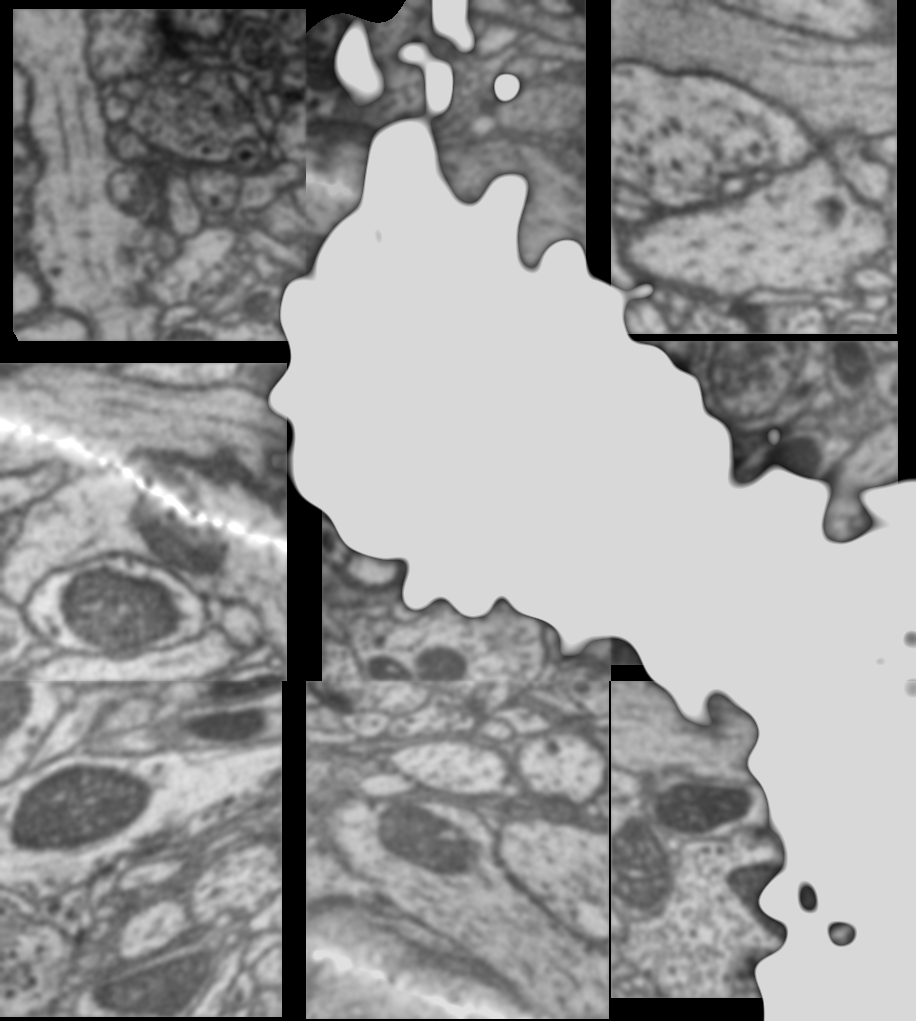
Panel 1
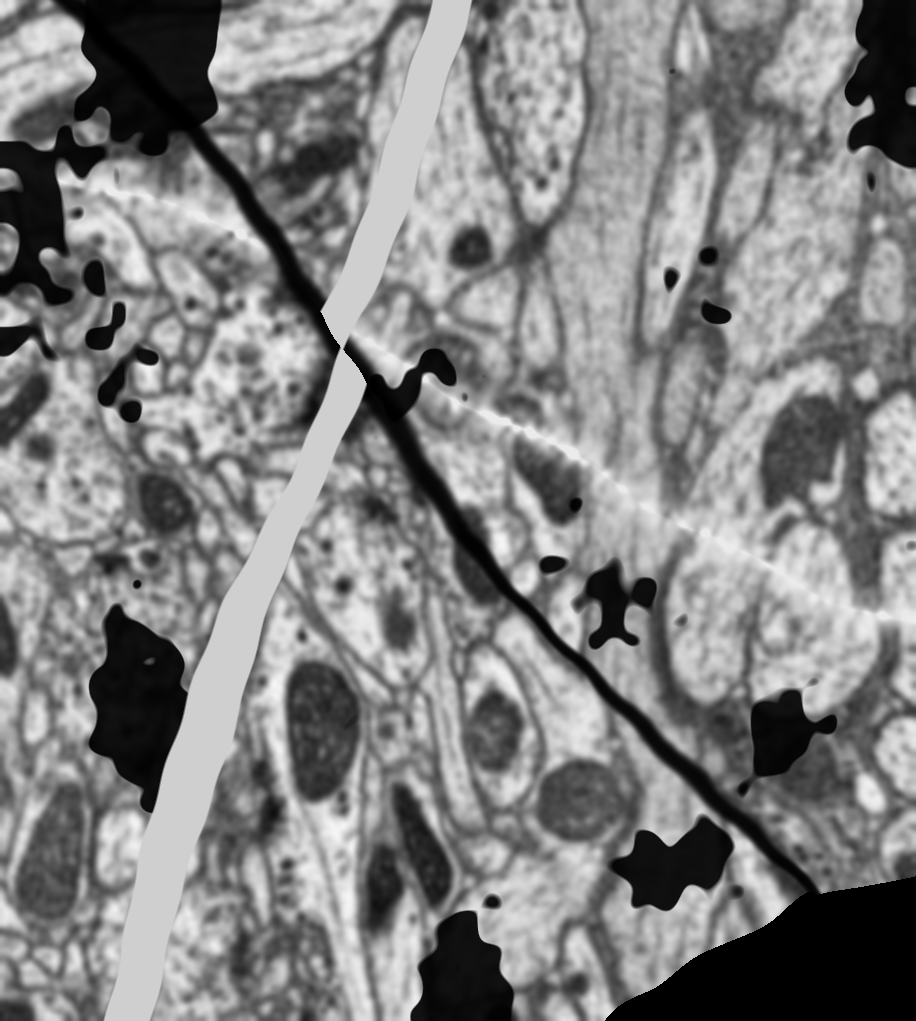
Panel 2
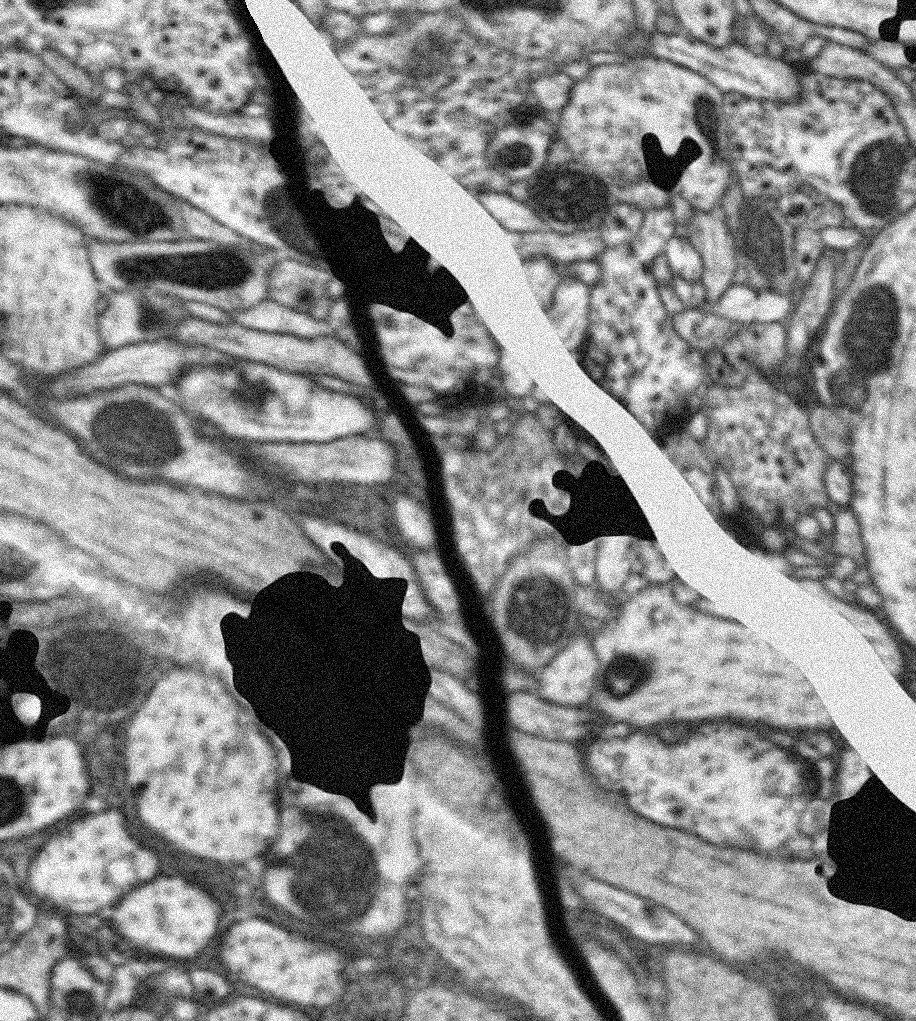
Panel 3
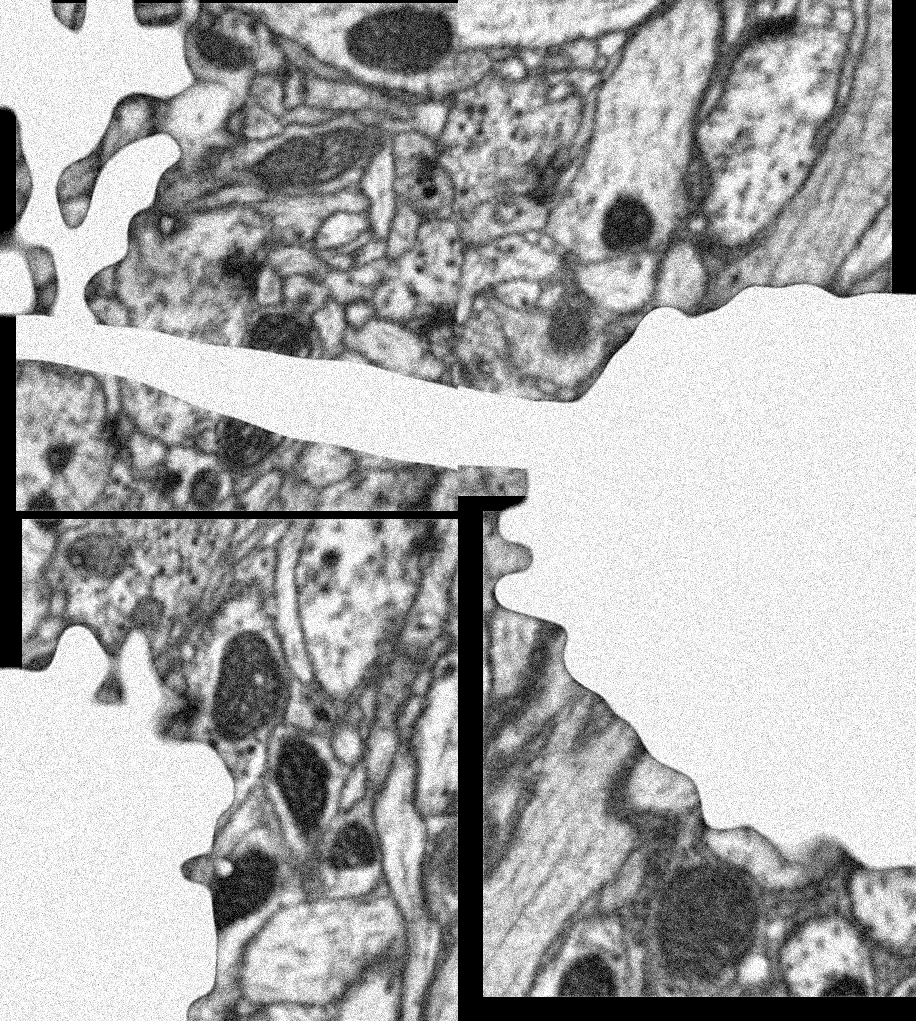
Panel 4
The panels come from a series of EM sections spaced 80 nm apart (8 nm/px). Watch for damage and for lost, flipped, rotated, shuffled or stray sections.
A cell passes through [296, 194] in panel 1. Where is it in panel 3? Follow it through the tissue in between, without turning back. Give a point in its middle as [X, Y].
[693, 295]

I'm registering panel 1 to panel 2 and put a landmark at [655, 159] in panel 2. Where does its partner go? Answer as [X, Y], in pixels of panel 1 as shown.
[756, 19]

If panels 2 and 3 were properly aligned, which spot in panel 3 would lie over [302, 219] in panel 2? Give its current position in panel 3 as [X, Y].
[743, 516]

